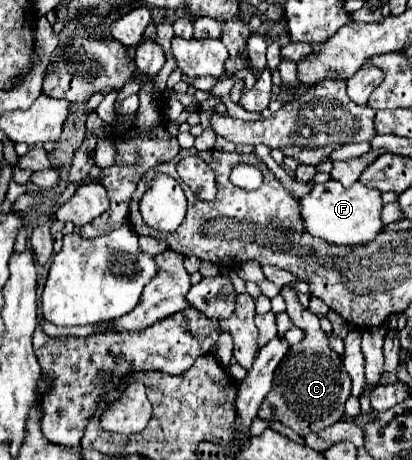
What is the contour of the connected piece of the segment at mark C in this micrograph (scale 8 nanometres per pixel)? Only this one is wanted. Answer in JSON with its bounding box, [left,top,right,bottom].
[259,284,351,436]

